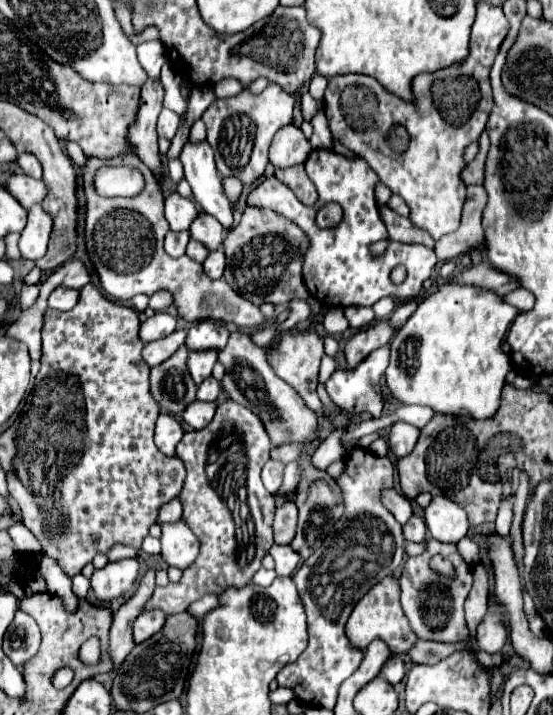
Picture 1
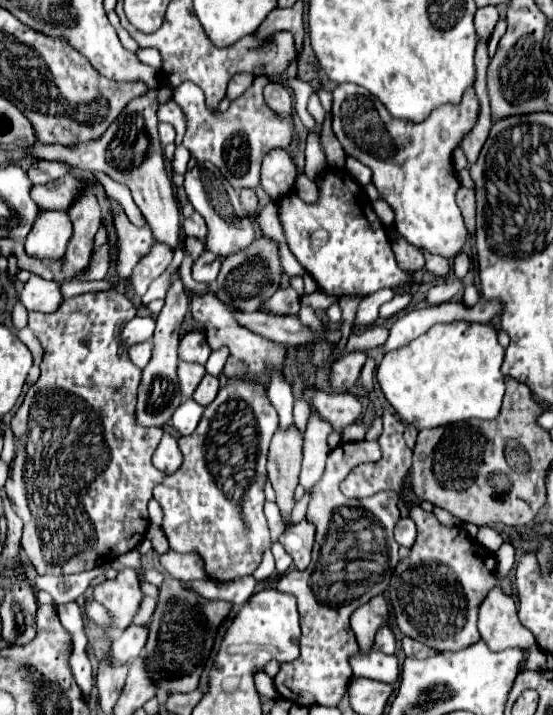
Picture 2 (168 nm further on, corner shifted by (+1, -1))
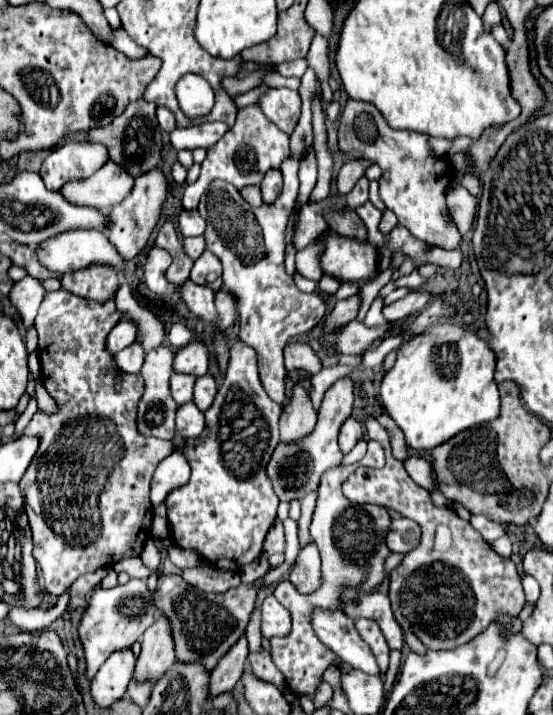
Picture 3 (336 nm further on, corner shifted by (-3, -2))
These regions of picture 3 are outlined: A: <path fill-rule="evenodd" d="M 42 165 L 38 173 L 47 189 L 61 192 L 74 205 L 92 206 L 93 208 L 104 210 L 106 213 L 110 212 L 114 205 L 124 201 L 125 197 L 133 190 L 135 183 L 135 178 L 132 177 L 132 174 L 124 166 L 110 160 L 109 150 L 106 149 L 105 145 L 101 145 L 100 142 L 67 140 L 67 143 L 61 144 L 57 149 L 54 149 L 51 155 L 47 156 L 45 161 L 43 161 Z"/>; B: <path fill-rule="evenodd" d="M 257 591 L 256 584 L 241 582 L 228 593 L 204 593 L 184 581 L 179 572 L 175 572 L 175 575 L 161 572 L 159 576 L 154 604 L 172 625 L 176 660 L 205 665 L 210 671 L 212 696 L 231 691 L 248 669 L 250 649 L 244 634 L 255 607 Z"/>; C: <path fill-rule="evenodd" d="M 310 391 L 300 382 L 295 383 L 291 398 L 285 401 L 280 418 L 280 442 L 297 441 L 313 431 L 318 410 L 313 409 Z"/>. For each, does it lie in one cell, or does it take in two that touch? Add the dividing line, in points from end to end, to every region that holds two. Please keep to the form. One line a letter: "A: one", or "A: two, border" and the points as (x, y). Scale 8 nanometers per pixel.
A: two, border (109, 160), (90, 176), (83, 179), (71, 179), (61, 191)
B: two, border (243, 633), (225, 652), (210, 671)
C: one

